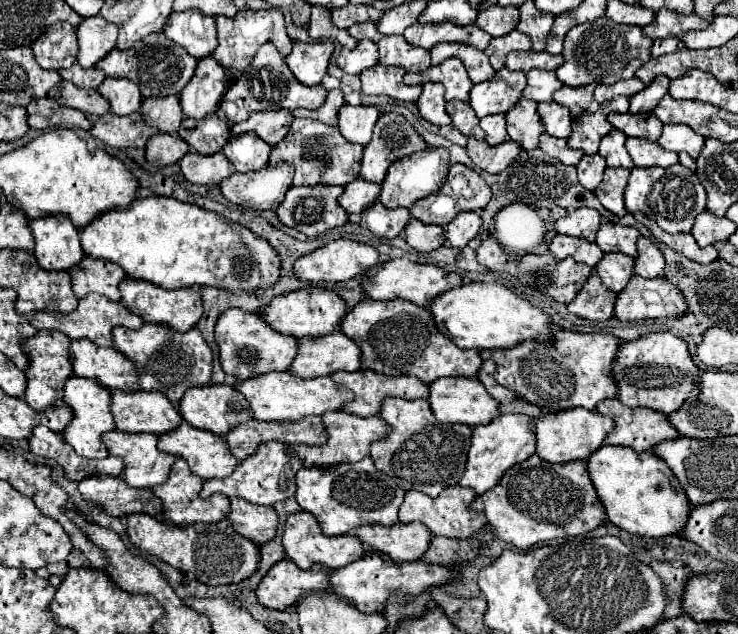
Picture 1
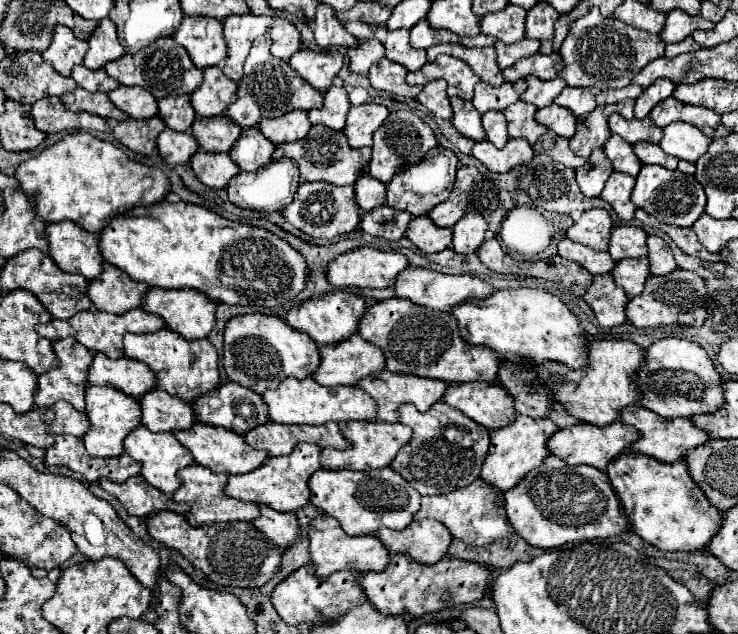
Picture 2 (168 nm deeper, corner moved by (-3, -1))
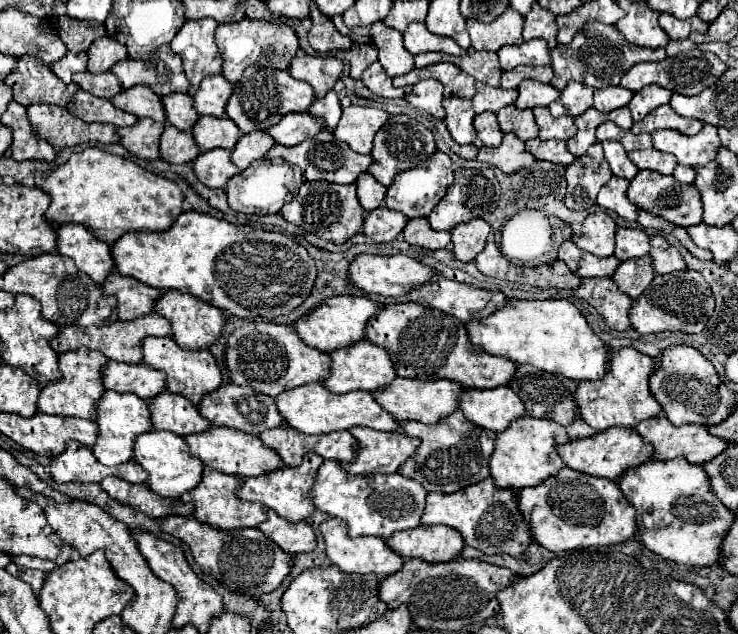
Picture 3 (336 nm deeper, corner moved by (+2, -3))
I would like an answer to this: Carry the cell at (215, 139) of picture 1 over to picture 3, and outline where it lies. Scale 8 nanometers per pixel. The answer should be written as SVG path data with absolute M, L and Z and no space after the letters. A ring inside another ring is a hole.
M201 116L193 126L193 138L201 152L213 150L213 148L231 150L239 140L239 128L229 118Z

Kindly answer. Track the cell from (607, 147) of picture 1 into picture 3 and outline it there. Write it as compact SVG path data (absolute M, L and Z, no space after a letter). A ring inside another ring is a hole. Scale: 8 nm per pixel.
M605 140L601 144L603 144L603 150L605 150L605 160L609 162L613 174L619 176L619 178L633 180L639 168L629 160L625 148L619 142L615 142L615 140Z

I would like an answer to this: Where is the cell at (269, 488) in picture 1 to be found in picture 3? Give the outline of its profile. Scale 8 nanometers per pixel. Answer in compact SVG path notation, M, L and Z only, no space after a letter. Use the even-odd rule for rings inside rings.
M305 454L303 456L303 462L295 468L291 466L283 466L283 468L277 468L269 474L263 474L263 476L255 476L255 478L243 478L241 486L235 496L239 500L249 500L249 502L259 502L263 504L267 510L275 510L281 518L285 520L291 520L291 522L301 522L305 520L307 516L313 514L315 506L311 504L311 500L305 496L305 492L309 492L313 488L313 480L315 480L315 472L317 468L323 464L323 458L319 454Z

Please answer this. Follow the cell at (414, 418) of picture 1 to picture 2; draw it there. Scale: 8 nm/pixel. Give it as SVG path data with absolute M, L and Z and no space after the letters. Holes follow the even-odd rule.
M436 402L428 412L418 412L412 404L400 406L400 422L410 426L414 436L398 452L390 468L402 474L422 496L424 494L448 494L452 490L464 488L480 476L482 462L490 446L490 432L464 416L460 410L448 406L446 402Z

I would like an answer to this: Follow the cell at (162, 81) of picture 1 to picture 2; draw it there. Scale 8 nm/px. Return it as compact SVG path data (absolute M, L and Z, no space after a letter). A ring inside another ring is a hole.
M160 38L138 54L124 54L118 60L108 62L104 70L124 86L140 86L150 90L158 100L164 96L192 94L202 82L202 70L194 68L186 48L176 44L174 38Z

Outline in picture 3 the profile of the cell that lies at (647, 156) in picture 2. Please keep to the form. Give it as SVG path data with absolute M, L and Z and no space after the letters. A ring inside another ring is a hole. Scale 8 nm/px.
M655 148L649 150L633 150L629 152L629 158L633 164L637 164L637 168L647 168L647 170L655 170L659 174L673 174L673 168L677 164L677 160L671 154L659 152Z

